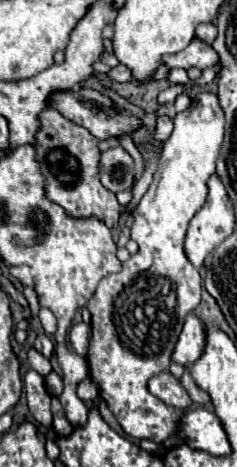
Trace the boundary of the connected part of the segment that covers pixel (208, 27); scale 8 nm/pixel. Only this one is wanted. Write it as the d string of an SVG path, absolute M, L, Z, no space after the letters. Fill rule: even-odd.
M210 22L208 24L200 24L196 28L196 38L202 40L202 42L206 42L206 44L212 44L214 38L216 38L216 26L210 24Z

